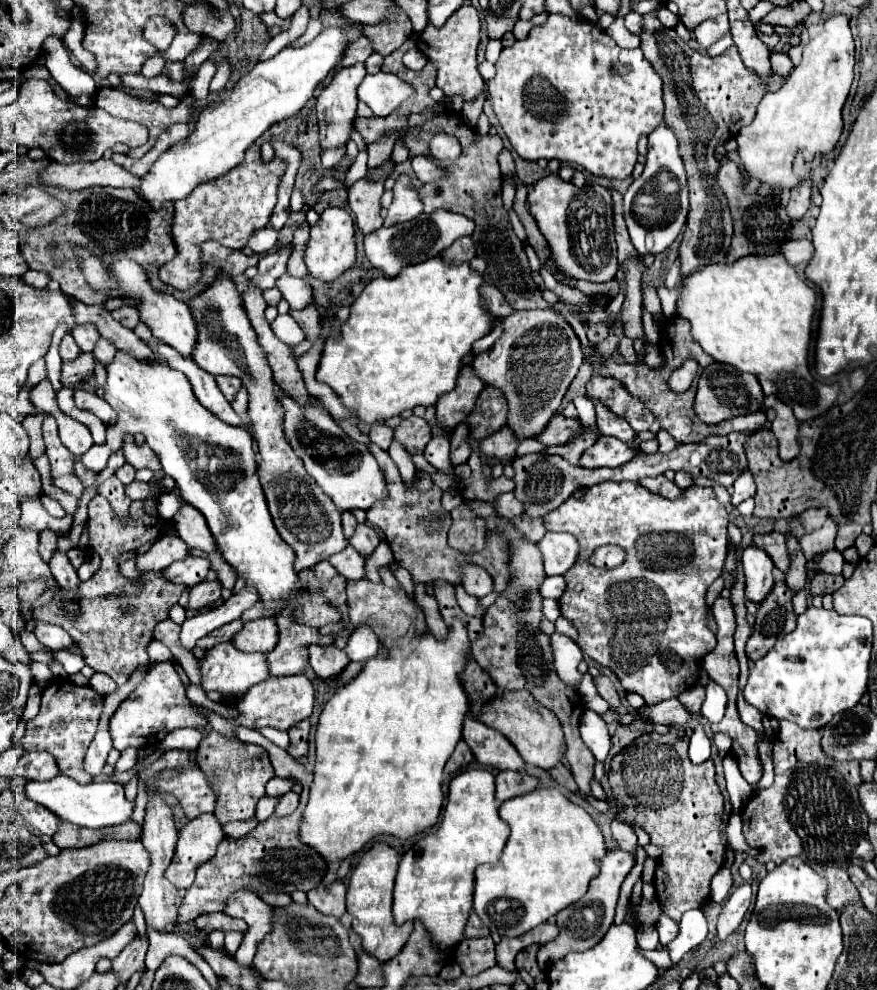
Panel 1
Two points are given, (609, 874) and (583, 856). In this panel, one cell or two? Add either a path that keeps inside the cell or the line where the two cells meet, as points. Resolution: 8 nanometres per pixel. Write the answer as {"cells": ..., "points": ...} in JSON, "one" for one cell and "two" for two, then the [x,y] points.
{"cells":"two","points":[[555,916],[560,910],[571,906],[582,896],[586,895],[590,880],[598,876],[600,862],[608,850]]}

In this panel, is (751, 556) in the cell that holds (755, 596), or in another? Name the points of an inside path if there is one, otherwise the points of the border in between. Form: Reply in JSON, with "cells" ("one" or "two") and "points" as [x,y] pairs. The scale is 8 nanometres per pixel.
{"cells":"one","points":[[758,576]]}

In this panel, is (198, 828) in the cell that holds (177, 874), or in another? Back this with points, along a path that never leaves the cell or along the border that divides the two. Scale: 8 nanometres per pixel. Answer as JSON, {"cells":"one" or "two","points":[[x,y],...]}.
{"cells":"one","points":[[184,866],[184,858]]}

